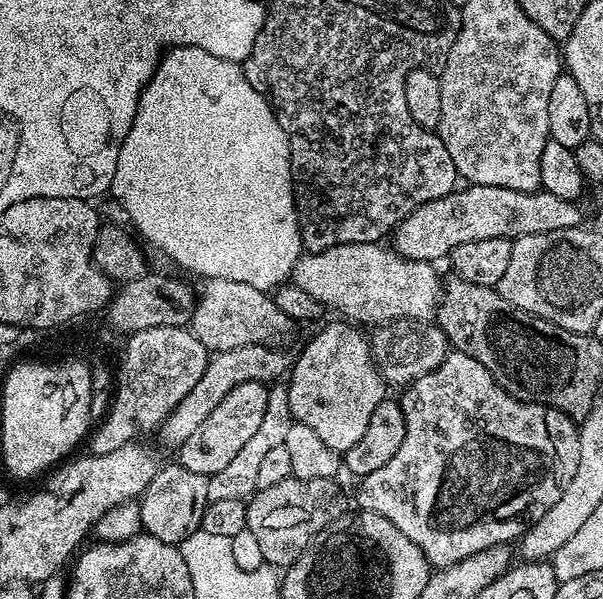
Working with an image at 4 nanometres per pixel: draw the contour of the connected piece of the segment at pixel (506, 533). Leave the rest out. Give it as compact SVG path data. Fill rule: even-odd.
M454 350L446 355L431 373L419 377L415 382L409 384L400 392L399 402L401 412L405 418L405 436L403 445L399 445L399 450L395 452L395 457L387 461L375 473L364 476L360 480L361 488L357 491L357 507L362 511L379 513L379 517L387 517L403 537L411 537L415 545L419 545L421 552L427 557L427 561L437 569L450 567L475 553L483 553L483 549L491 549L495 545L509 545L521 537L529 530L529 527L536 519L543 517L559 497L563 497L563 489L567 489L567 484L575 477L575 465L579 465L579 437L581 432L578 424L570 415L564 415L559 409L548 407L542 403L524 403L511 393L507 393L497 384L495 377L475 357L467 357L462 351Z

